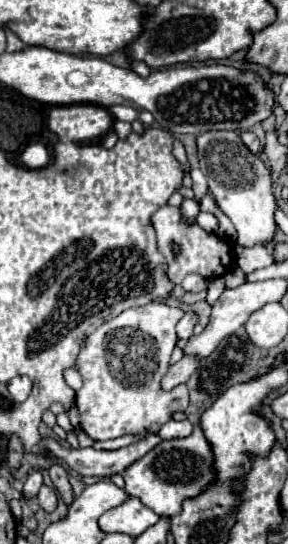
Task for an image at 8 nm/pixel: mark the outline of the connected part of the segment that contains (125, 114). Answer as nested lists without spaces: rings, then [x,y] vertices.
[[[114,105],[110,107],[110,110],[116,119],[129,123],[137,120],[139,115],[139,111],[136,111],[136,109],[132,109],[132,107],[124,105]]]

